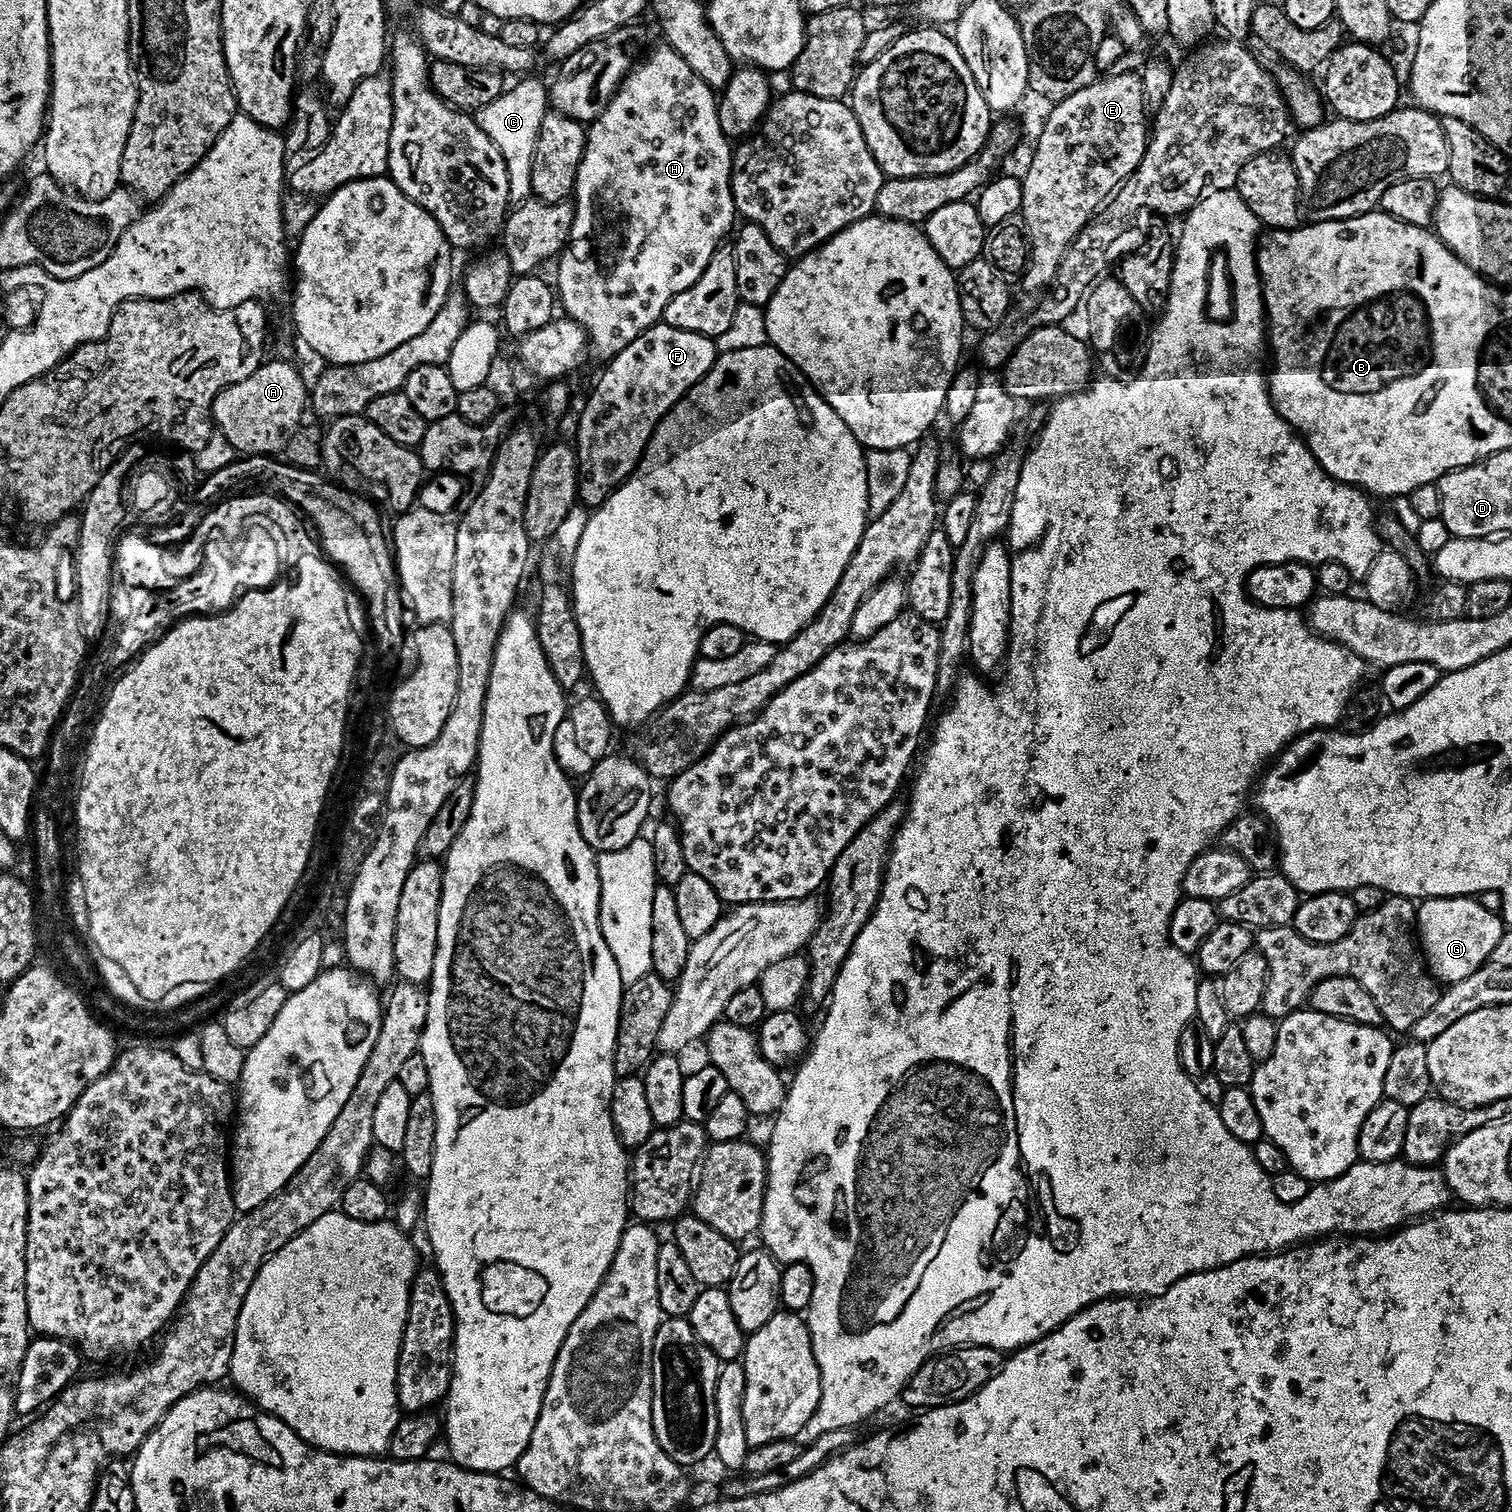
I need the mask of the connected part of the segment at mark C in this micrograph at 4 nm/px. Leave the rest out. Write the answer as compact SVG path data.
M521 77L520 83L510 90L501 91L498 98L484 104L474 114L476 124L498 146L503 161L506 162L508 197L514 204L520 203L531 195L530 168L533 166L534 146L537 145L542 118L549 107L547 85L534 77Z

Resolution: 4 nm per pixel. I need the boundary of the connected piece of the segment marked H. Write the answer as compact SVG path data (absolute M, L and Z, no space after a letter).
M670 47L656 48L649 54L648 60L643 60L641 59L620 81L606 110L602 110L599 118L587 125L588 137L582 154L582 162L578 166L574 189L574 222L570 226L570 238L564 246L564 251L558 257L560 265L556 268L556 280L554 279L554 288L558 293L558 304L563 315L583 326L584 333L588 335L591 351L604 356L603 358L617 356L626 345L634 342L634 338L638 338L663 317L666 306L670 298L674 298L674 294L682 294L682 290L698 282L702 270L706 270L712 255L725 243L724 235L728 231L728 235L733 231L738 220L732 193L734 148L733 145L728 145L728 140L724 137L725 125L718 111L717 93L690 68L686 58L682 58L682 54L678 54Z

